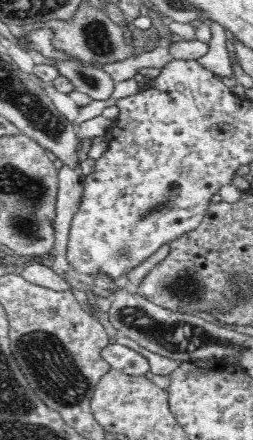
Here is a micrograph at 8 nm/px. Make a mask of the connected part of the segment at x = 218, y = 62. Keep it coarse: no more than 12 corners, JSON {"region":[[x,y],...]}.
{"region":[[210,20],[209,50],[198,62],[216,76],[234,79],[223,26]]}

